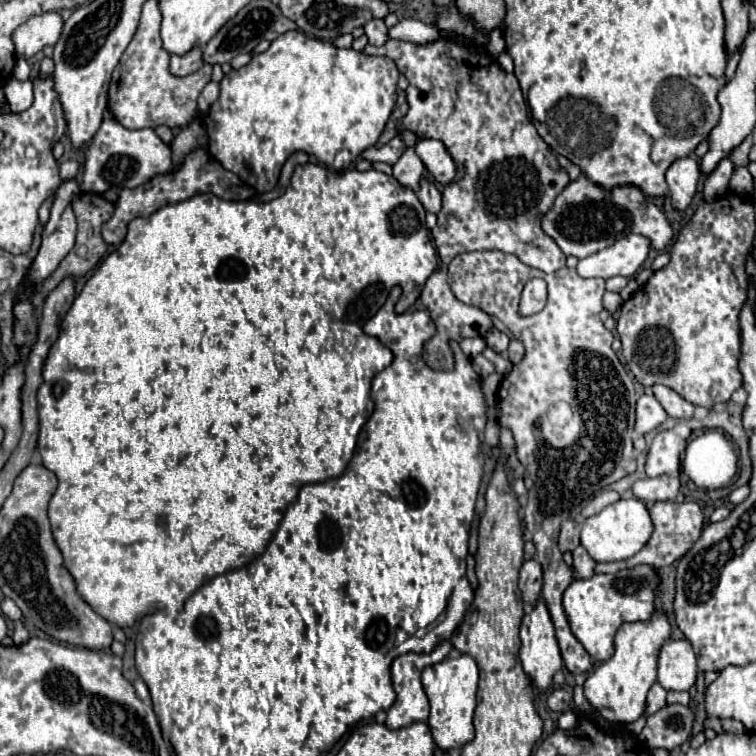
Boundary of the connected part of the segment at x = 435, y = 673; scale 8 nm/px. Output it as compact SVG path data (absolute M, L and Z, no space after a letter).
M461 654L459 658L445 658L439 664L433 664L423 670L421 684L431 704L431 716L427 720L433 740L441 750L461 748L473 740L473 710L475 710L475 692L477 692L477 664L471 656Z

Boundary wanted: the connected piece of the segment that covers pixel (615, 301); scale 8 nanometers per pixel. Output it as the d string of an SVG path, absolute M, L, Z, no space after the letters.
M605 292L605 296L603 296L603 306L605 306L605 310L609 312L609 314L615 314L619 308L621 308L621 296L617 294L617 292Z

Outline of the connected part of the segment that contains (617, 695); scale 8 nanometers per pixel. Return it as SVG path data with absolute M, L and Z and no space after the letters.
M655 612L653 618L647 622L623 624L619 628L615 636L615 654L599 668L595 668L583 682L585 698L595 710L597 706L601 706L599 714L605 720L613 724L623 724L635 722L641 716L645 716L645 698L649 688L657 680L657 656L661 644L669 638L669 632L671 632L669 620L661 612Z

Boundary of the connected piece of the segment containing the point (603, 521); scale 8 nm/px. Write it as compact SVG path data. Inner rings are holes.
M621 498L619 502L607 506L599 514L585 520L581 530L581 544L587 548L595 562L621 562L635 556L651 538L653 520L649 508L639 498Z

